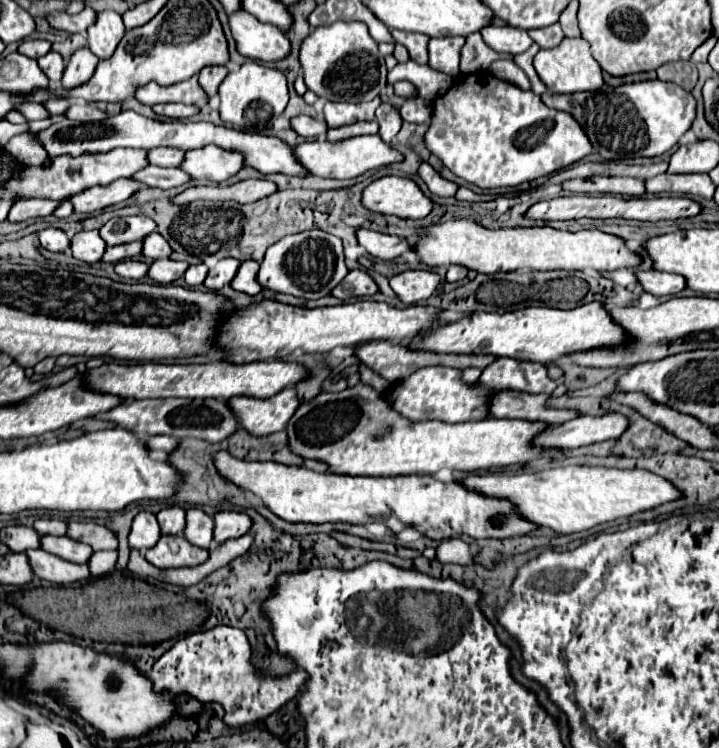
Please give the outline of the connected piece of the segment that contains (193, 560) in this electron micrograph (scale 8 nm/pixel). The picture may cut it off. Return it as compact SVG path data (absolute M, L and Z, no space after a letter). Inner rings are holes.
M162 535L156 547L146 551L146 561L158 569L196 567L208 559L208 551L184 539L184 535Z

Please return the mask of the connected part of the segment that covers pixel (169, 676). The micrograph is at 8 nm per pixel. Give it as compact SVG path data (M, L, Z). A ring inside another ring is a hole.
M218 625L214 629L208 631L200 631L200 633L192 633L180 641L176 641L152 667L150 671L150 679L154 685L154 691L170 691L170 695L190 695L194 699L198 699L200 703L220 703L226 711L226 725L230 727L238 727L238 725L246 725L250 721L258 721L262 717L272 715L276 709L280 709L282 705L286 705L290 699L294 699L302 687L308 681L308 673L304 669L296 669L288 675L282 677L264 677L256 671L256 667L252 665L252 647L250 641L246 637L246 633L242 629L234 629L234 627L226 627L226 625Z

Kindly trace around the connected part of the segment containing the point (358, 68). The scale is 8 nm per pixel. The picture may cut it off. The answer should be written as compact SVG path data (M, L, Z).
M336 21L328 27L314 29L300 45L300 63L302 63L304 81L306 81L308 89L326 101L348 101L348 103L372 101L386 87L386 73L388 71L384 65L384 57L380 55L376 41L368 35L368 29L364 27L364 23Z

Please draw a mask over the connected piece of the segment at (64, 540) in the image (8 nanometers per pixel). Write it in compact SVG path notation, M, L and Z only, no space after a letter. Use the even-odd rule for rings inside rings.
M52 535L42 537L42 549L72 563L88 563L88 559L94 553L94 549L86 543L74 541L70 537L52 537Z

